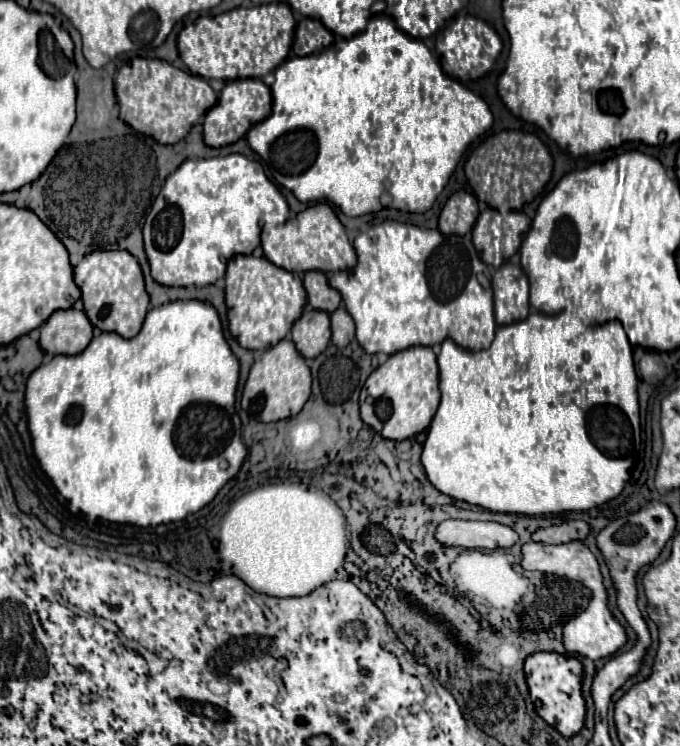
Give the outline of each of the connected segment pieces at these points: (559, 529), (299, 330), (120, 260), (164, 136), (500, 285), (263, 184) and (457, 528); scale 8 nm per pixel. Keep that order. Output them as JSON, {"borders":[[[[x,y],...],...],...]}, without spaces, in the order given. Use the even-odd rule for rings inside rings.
{"borders":[[[[568,520],[568,522],[562,522],[558,526],[538,528],[532,534],[532,540],[540,542],[540,544],[568,544],[568,542],[574,542],[574,540],[584,540],[588,532],[590,532],[590,528],[588,528],[586,522]]],[[[306,308],[292,326],[292,340],[306,360],[322,354],[330,342],[330,314]]],[[[102,250],[84,256],[74,268],[74,280],[82,290],[84,312],[92,326],[104,332],[118,332],[122,338],[132,338],[140,332],[148,312],[148,294],[144,290],[144,276],[140,264],[130,252]]],[[[136,58],[124,64],[116,74],[114,90],[120,104],[120,118],[160,144],[180,142],[192,124],[216,104],[216,94],[204,78],[156,58]]],[[[504,264],[492,278],[494,316],[500,326],[524,320],[530,312],[528,280],[520,266]]],[[[228,154],[228,156],[220,156],[220,158],[192,158],[192,160],[186,160],[178,166],[176,172],[172,172],[168,178],[166,178],[166,184],[162,186],[160,194],[156,196],[154,204],[152,204],[152,210],[150,214],[146,216],[146,222],[144,222],[144,228],[142,228],[142,234],[144,234],[144,250],[146,250],[146,256],[148,256],[148,262],[150,262],[150,268],[152,268],[152,278],[158,282],[158,284],[164,284],[164,286],[210,286],[214,284],[218,278],[224,276],[226,272],[226,262],[234,256],[234,254],[252,254],[254,248],[260,244],[260,230],[264,226],[264,222],[284,222],[288,218],[288,204],[284,200],[284,196],[280,194],[280,190],[266,178],[260,162],[256,160],[250,160],[242,154]]],[[[444,520],[438,524],[434,538],[442,546],[458,546],[464,550],[494,550],[510,548],[516,544],[518,534],[496,522],[468,522],[468,520]]]]}

